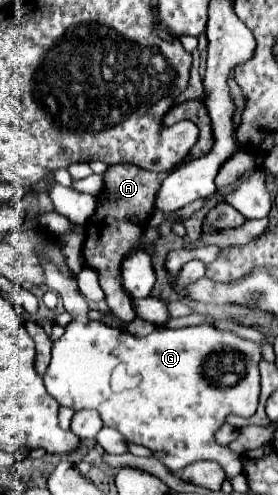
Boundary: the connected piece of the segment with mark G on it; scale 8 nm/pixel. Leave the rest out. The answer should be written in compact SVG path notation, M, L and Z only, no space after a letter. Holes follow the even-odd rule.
M43 254L41 258L45 266L45 284L63 296L63 306L73 316L73 320L65 328L65 334L57 342L53 342L53 356L43 376L47 392L61 406L67 406L75 412L87 410L87 408L97 410L101 414L103 426L119 430L129 442L147 446L153 452L165 452L167 455L163 459L163 464L173 473L181 472L187 464L197 462L197 460L215 460L225 468L229 478L237 476L241 472L241 456L229 450L227 446L219 446L213 440L213 432L225 422L229 414L249 418L257 412L259 392L261 392L261 378L259 378L257 362L261 360L261 346L233 332L221 332L207 324L177 328L177 330L163 330L163 332L155 330L149 336L139 338L125 330L111 328L103 322L95 322L87 316L89 306L85 298L81 298L79 290L75 288L75 280L69 280L63 274L57 274L57 268L45 262ZM219 348L243 354L247 360L247 372L235 386L213 386L213 382L203 374L205 360L209 360L211 354L217 354Z

